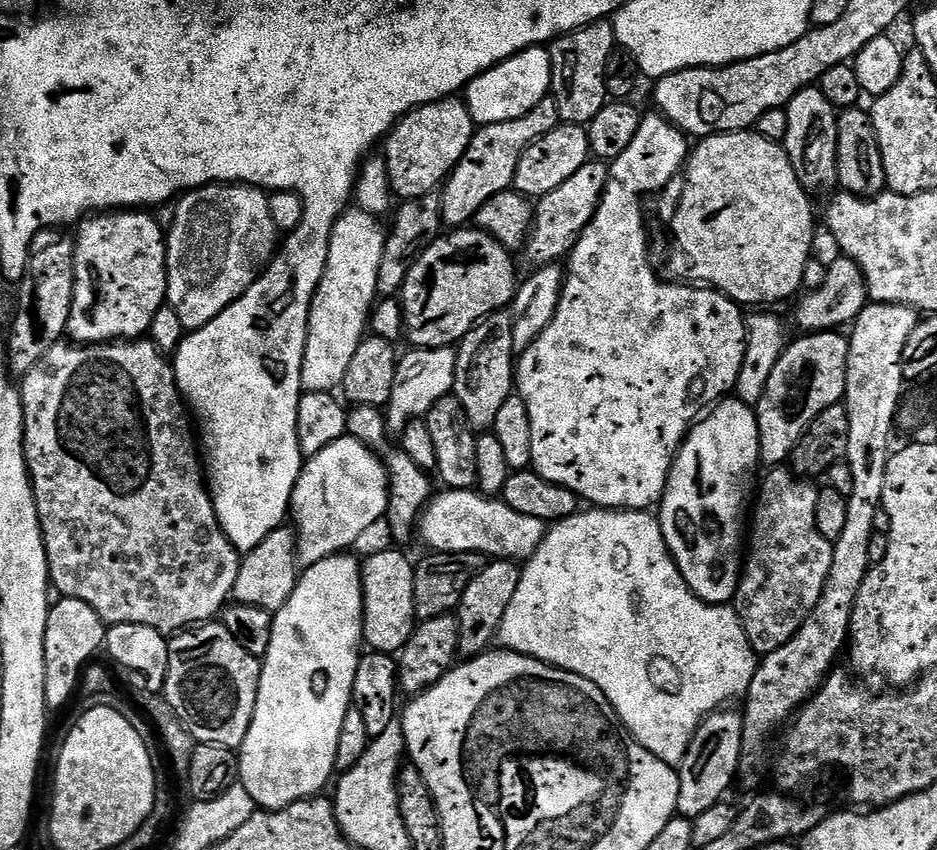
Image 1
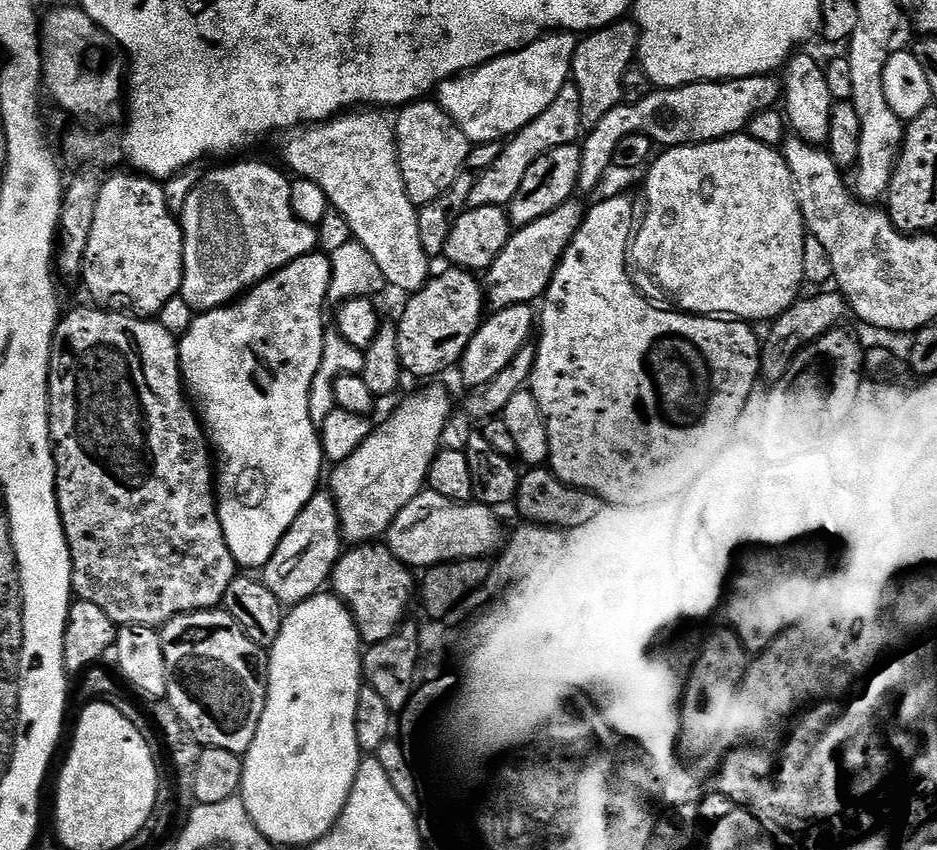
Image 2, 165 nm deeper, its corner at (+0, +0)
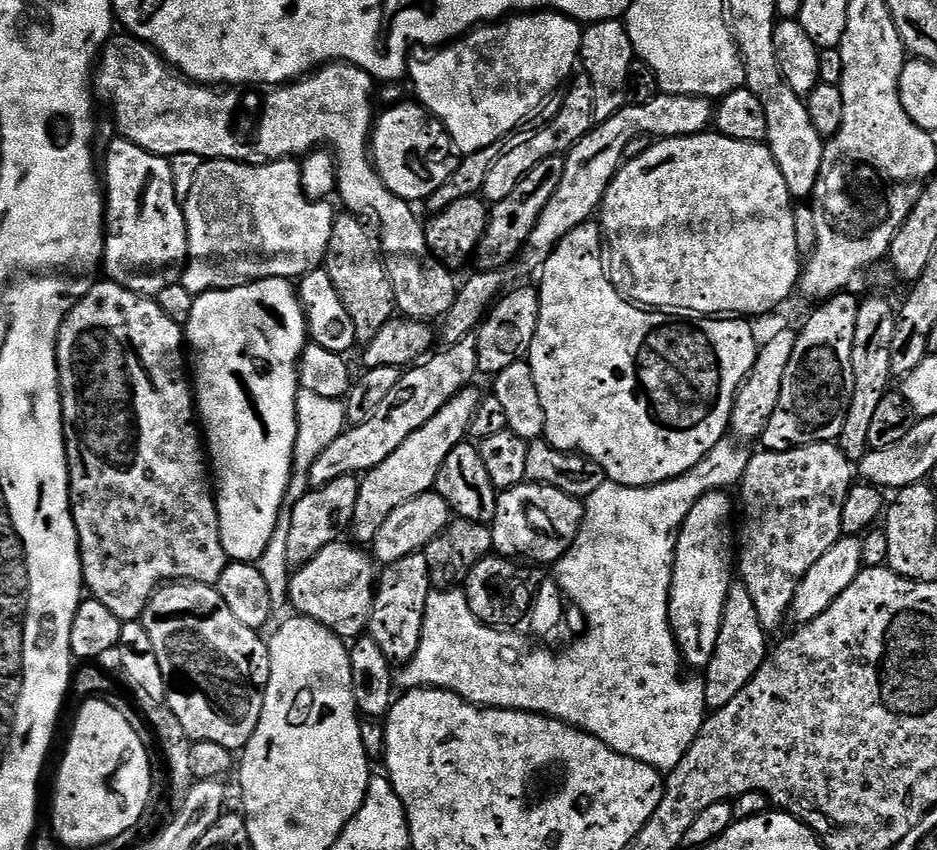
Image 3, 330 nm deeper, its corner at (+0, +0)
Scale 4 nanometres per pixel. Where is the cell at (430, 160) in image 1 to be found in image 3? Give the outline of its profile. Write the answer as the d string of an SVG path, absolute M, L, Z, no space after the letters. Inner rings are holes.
M419 102L411 103L396 104L375 117L370 151L376 171L393 194L409 202L424 202L452 171L454 164L448 159L454 156L454 145L446 126L433 112Z

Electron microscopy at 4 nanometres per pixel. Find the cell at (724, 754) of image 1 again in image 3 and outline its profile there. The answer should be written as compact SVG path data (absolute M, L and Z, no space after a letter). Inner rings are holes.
M734 582L726 594L726 606L722 614L722 626L718 634L718 646L714 650L714 658L710 658L703 673L704 703L715 710L726 706L733 698L738 698L742 690L758 674L762 662L770 651L769 637L764 631L762 622L758 622L758 610L754 610L754 598L750 598L750 590L746 590L743 582Z

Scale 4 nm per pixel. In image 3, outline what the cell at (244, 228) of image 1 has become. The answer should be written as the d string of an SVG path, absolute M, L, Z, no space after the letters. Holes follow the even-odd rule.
M295 159L252 163L204 160L192 176L188 197L185 195L182 200L184 221L188 227L188 262L184 266L182 283L193 294L221 292L271 276L283 280L303 278L323 265L326 246L330 246L330 230L337 218L337 213L332 212L333 205L306 198L300 165Z

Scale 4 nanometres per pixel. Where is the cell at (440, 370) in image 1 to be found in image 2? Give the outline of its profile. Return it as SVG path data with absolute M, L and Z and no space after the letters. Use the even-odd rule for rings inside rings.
M428 382L421 392L408 396L388 416L388 421L380 429L369 431L367 438L348 458L339 461L329 478L330 495L336 503L336 517L340 523L340 535L348 542L368 542L385 531L392 515L409 496L421 491L428 479L428 466L432 457L441 447L444 427L448 424L448 415L452 412L452 400L440 384Z

